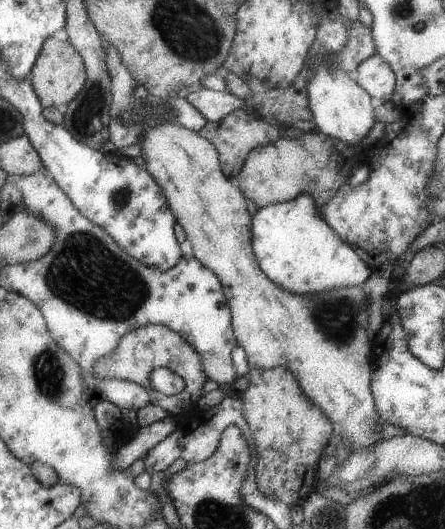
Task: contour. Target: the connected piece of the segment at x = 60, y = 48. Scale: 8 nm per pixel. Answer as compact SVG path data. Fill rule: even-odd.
M61 34L46 39L41 45L36 63L28 73L29 82L42 108L57 106L61 103L68 104L84 87L86 76L84 59L80 51L75 50L74 46L70 45L70 42Z

